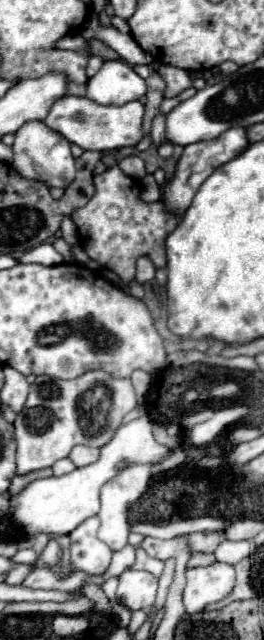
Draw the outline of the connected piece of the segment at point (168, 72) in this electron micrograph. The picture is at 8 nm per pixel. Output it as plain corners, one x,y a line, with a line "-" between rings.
160,64
158,66
158,74
164,78
166,82
166,98
172,98
172,96
178,96
182,90
190,88
190,74
182,68
176,68
176,66
170,66
170,64

